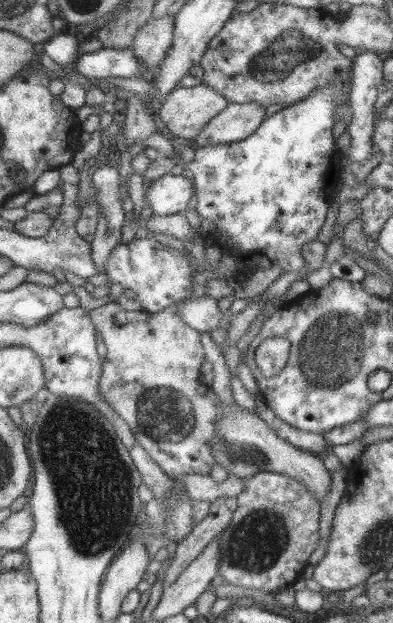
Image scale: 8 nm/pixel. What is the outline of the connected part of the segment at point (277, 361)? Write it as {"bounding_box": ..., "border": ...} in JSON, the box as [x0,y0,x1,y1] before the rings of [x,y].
{"bounding_box":[254,337,290,377],"border":[[[282,337],[265,338],[254,351],[254,363],[263,377],[277,375],[289,357],[290,343]]]}

